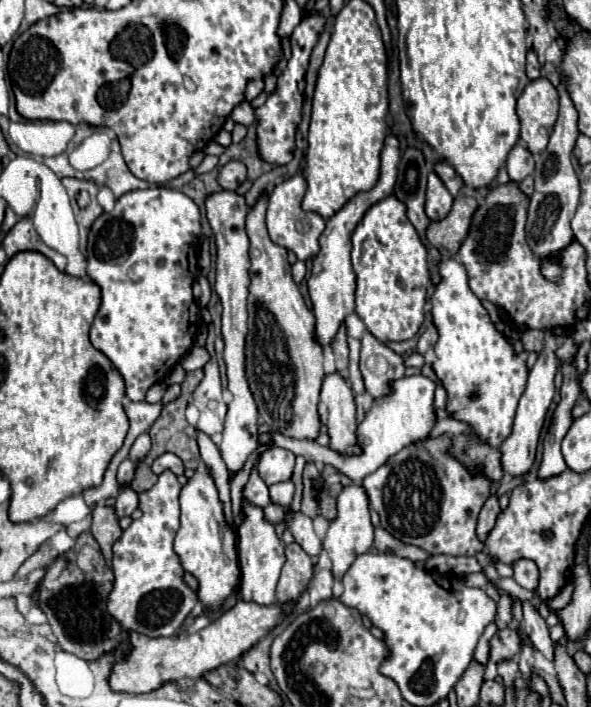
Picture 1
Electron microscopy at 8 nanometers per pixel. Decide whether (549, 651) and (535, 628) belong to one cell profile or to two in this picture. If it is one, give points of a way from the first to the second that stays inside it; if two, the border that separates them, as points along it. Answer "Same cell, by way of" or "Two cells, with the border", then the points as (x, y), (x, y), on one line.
Same cell, by way of (538, 640)

